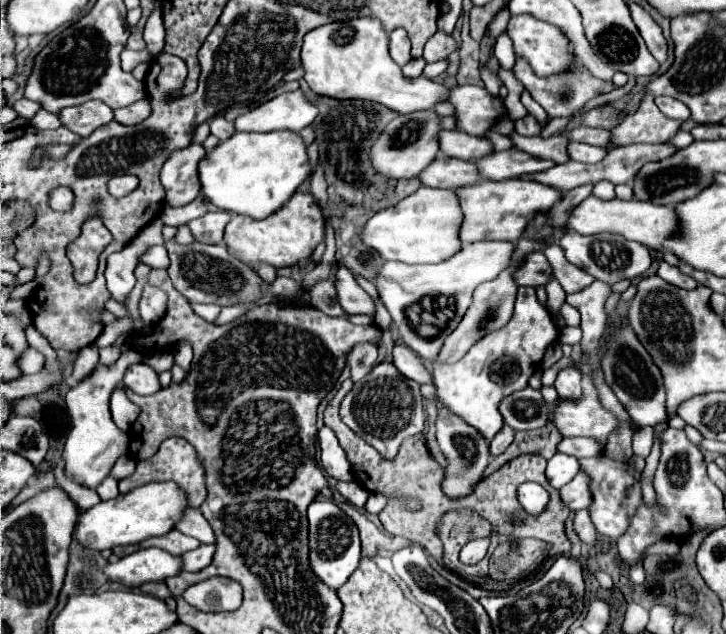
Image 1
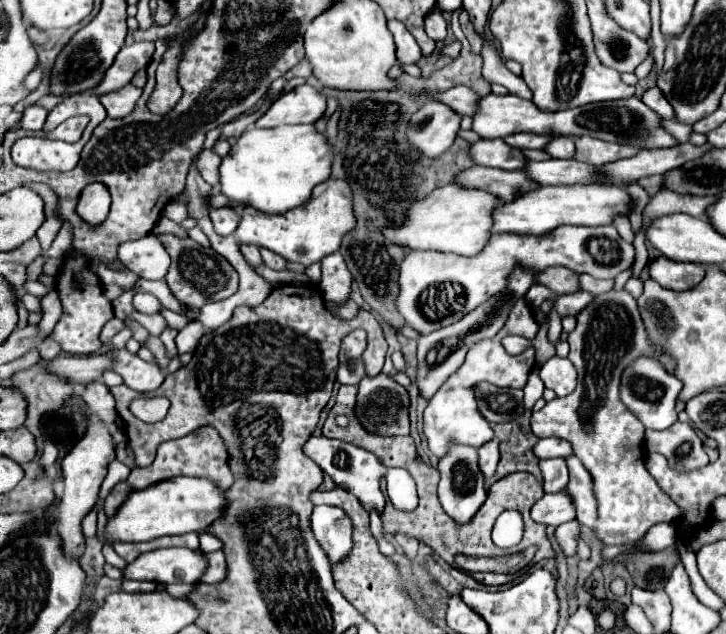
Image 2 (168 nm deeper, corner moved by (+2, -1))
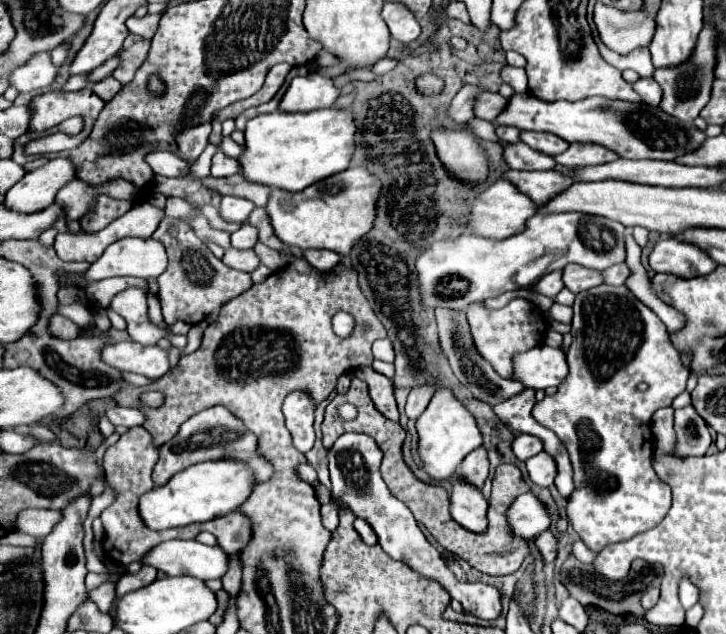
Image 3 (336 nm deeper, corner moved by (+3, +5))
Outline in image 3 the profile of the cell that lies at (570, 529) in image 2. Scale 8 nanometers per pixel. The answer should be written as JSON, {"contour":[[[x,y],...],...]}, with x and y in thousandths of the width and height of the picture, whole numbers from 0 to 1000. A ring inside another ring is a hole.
{"contour":[[[749,836],[741,849],[738,849],[738,861],[747,871],[752,886],[760,886],[766,880],[769,871],[769,845],[760,836]]]}

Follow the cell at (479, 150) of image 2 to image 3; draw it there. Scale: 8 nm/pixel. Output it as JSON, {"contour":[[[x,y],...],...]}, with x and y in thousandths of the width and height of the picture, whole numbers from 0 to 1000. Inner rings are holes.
{"contour":[[[694,227],[694,256],[708,268],[760,268],[766,262],[763,249],[733,237],[727,227]]]}

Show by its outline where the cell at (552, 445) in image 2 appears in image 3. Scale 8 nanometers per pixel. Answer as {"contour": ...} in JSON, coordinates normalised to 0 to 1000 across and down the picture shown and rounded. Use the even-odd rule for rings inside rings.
{"contour":[[[716,685],[716,688],[711,688],[711,694],[705,700],[705,710],[713,719],[713,726],[727,726],[730,719],[747,713],[749,703],[747,703],[744,691],[736,691],[730,685]]]}

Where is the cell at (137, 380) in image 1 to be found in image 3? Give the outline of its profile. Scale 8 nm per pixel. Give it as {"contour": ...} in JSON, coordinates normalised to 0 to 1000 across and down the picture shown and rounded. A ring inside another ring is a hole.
{"contour":[[[182,536],[149,543],[140,549],[138,562],[149,577],[165,587],[185,587],[207,599],[215,599],[234,584],[229,552],[218,546],[190,546]]]}

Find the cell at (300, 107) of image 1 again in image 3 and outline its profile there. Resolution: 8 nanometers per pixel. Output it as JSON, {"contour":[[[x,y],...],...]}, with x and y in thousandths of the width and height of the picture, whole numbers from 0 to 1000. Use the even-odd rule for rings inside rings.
{"contour":[[[441,117],[410,120],[399,129],[391,155],[383,164],[388,177],[430,177],[441,170],[455,170],[466,155],[468,142],[460,139],[455,123],[444,123]]]}

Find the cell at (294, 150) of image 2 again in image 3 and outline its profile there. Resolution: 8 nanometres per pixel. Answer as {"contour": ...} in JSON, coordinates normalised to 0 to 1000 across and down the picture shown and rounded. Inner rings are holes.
{"contour":[[[446,170],[421,180],[394,180],[386,174],[375,180],[358,180],[339,196],[336,215],[339,215],[339,227],[333,243],[328,246],[333,278],[342,287],[386,297],[397,303],[413,303],[430,293],[433,287],[452,281],[455,274],[477,268],[482,256],[482,243],[488,243],[488,189],[482,186],[479,174],[463,174],[463,170]]]}

